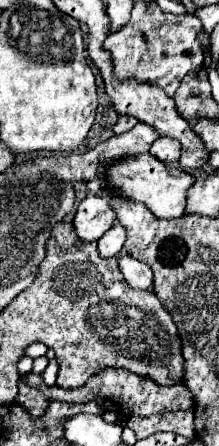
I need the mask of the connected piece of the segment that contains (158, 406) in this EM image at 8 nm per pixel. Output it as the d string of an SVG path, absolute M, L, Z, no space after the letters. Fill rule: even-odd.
M104 368L100 370L96 376L92 376L92 380L88 380L88 384L80 386L80 388L48 388L42 380L40 374L36 372L28 372L24 376L24 382L30 388L36 388L44 394L46 400L66 400L66 402L76 402L76 404L86 404L86 402L96 402L100 406L100 410L104 412L116 412L124 418L130 416L152 416L152 414L164 414L164 412L178 412L178 410L194 410L196 400L192 398L190 388L180 380L174 386L158 386L154 380L146 378L146 376L136 376L132 372L124 370L114 370L114 368Z

